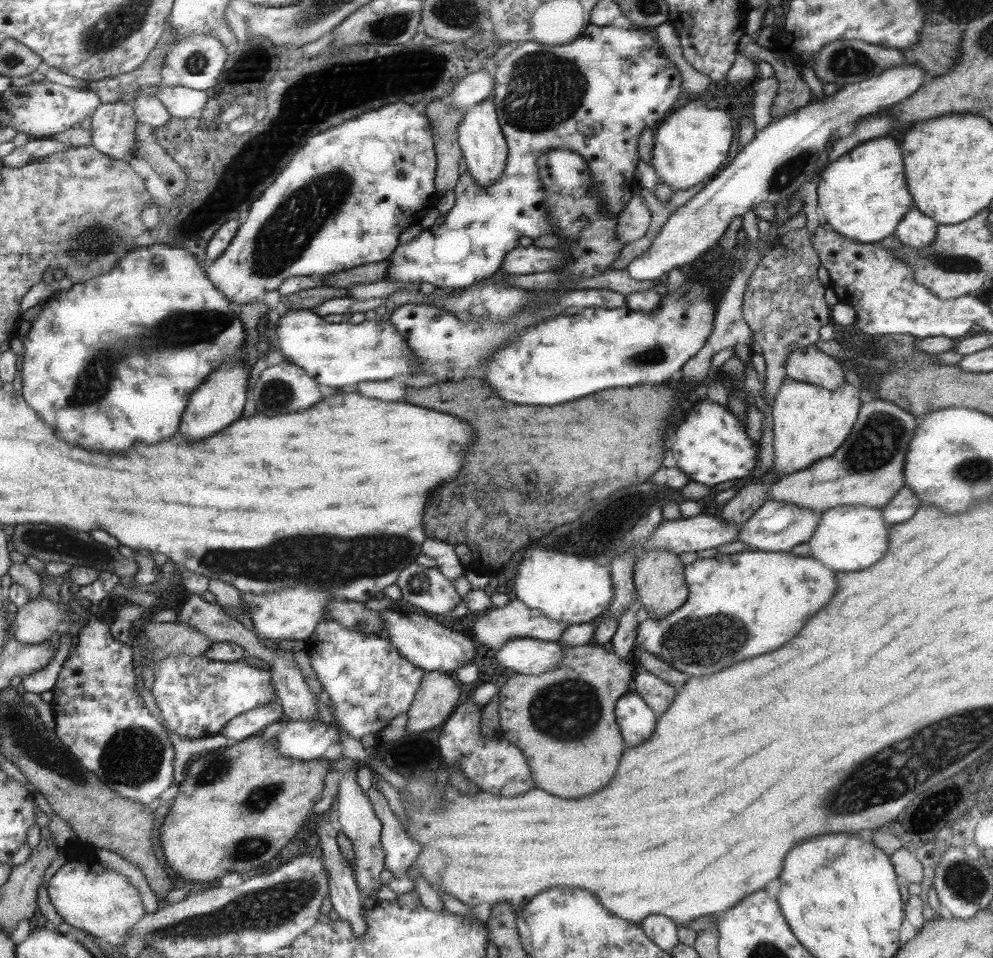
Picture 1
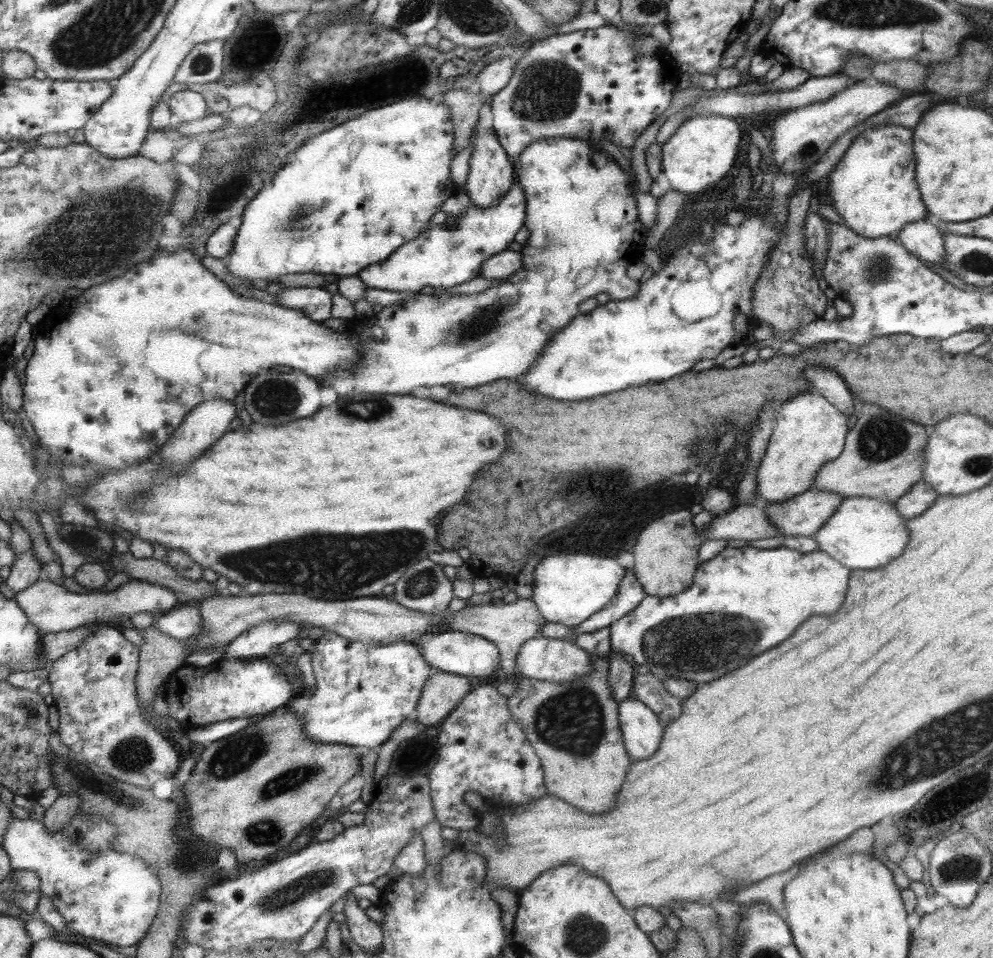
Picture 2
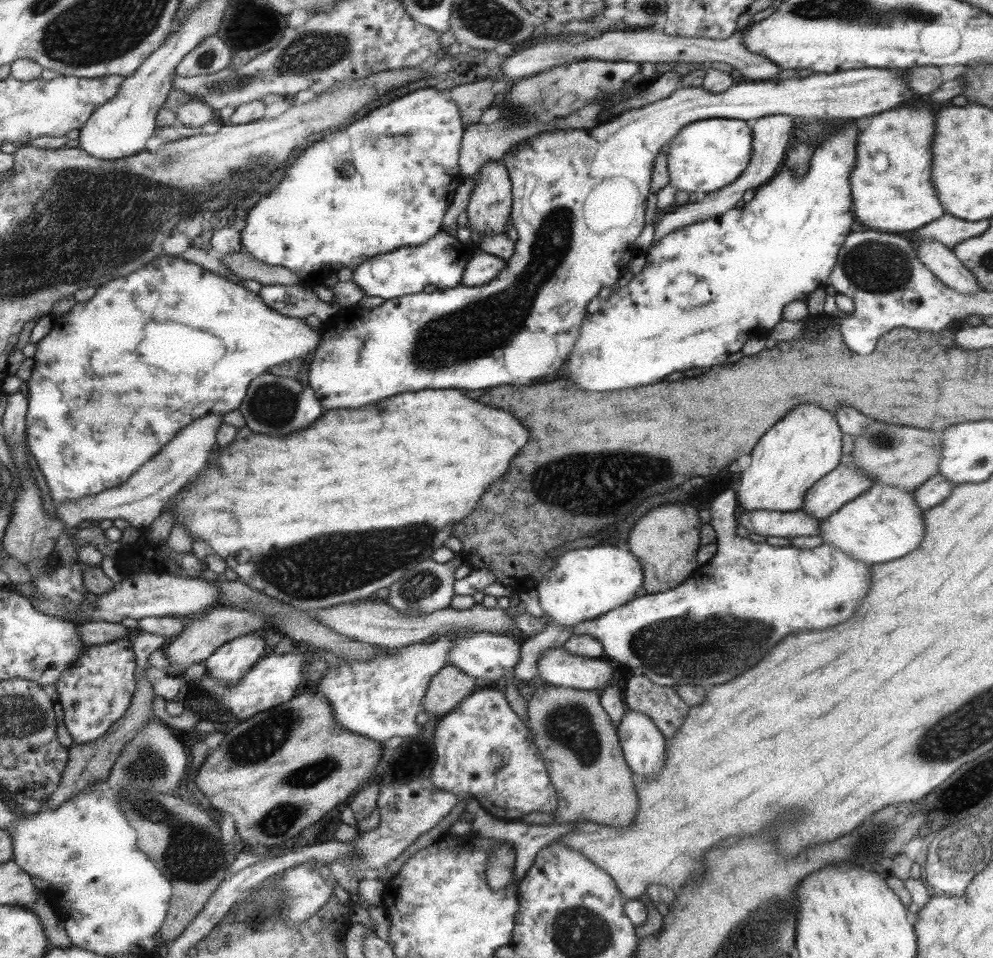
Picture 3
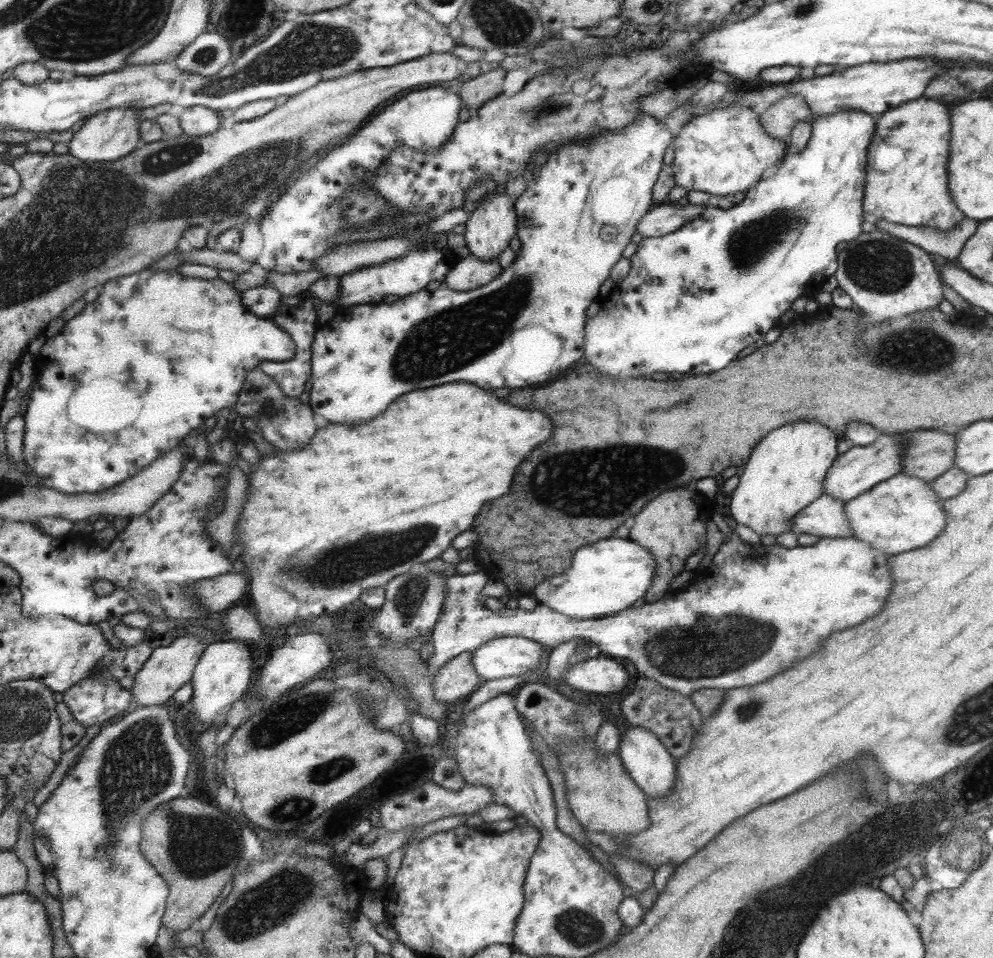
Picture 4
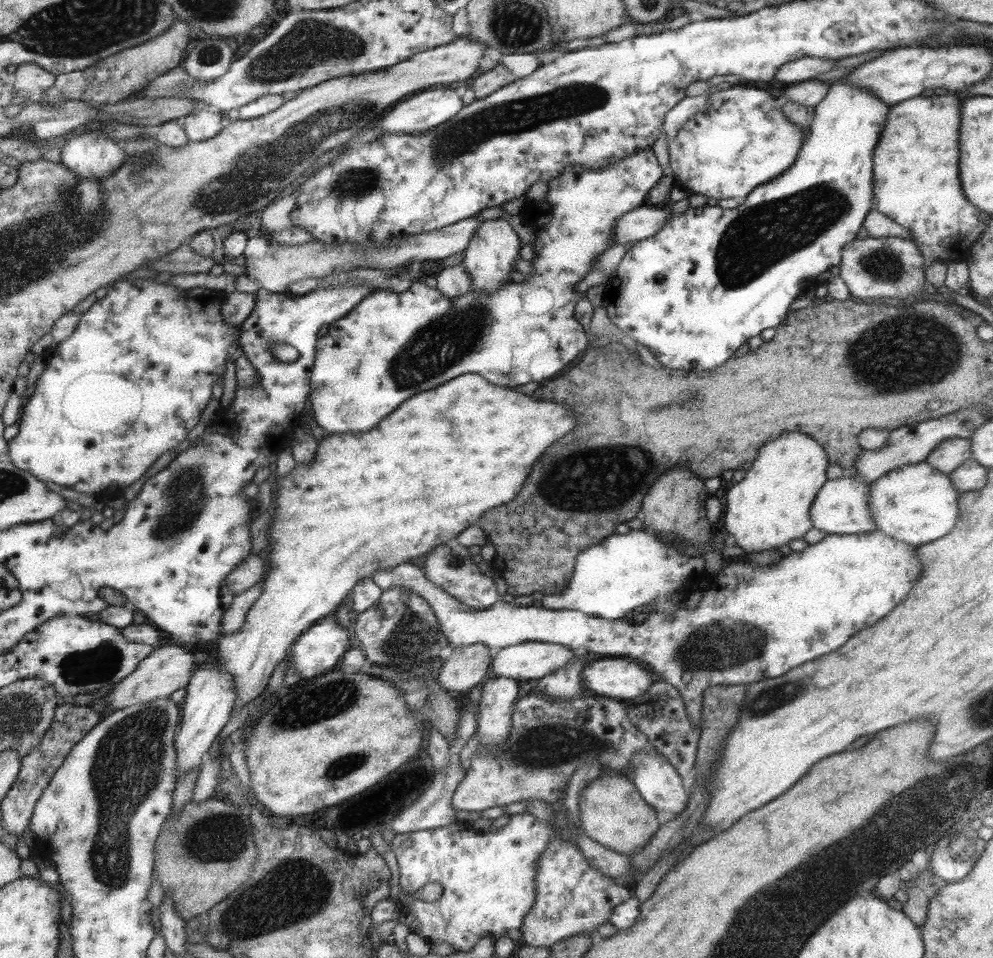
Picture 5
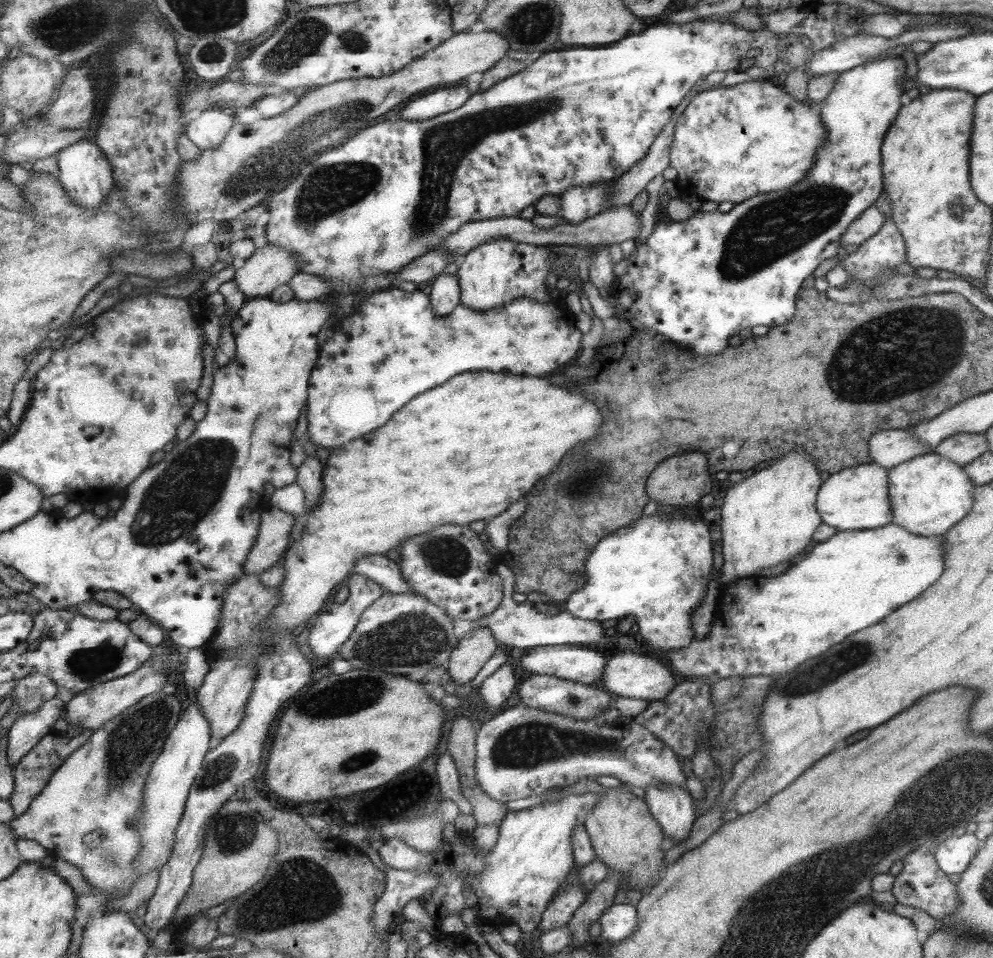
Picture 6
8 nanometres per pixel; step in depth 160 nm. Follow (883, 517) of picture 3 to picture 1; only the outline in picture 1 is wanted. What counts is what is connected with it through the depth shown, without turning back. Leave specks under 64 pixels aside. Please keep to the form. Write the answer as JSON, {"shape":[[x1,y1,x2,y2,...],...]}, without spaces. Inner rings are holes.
{"shape":[[841,505,823,510,819,517,819,526,812,534,812,538,805,542,810,548,808,555,821,561,835,572,857,572,872,567,888,552,890,542,889,526,885,524,884,518,881,518,881,513,882,509,867,505]]}

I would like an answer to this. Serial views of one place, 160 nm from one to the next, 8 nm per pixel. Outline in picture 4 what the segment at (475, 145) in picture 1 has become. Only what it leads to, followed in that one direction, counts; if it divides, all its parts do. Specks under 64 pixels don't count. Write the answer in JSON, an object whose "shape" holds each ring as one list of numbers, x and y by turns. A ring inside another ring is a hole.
{"shape":[[503,189,495,190,493,197,485,199,476,209,469,214,468,219,464,222,465,246,468,254,473,254,475,259,483,261,497,261,499,254,508,248,509,240,516,236,517,219,513,203,503,193]]}

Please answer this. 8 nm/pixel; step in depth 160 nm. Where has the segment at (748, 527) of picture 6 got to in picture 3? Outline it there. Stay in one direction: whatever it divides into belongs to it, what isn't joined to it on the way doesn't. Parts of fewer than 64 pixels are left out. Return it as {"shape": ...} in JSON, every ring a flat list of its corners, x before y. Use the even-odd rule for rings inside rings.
{"shape":[[811,404,797,406,797,410,791,410,781,422,769,428,765,438,761,438,753,448,751,464,739,478,737,504,743,511,799,511,804,506,805,494,812,486,840,465,843,459,841,437,839,423,834,416]]}

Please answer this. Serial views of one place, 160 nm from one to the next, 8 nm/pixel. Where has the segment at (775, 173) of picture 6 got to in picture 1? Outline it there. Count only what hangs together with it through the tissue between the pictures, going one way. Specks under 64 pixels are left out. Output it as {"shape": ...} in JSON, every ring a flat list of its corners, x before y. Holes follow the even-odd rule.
{"shape":[[702,97,702,100,687,101,681,108,671,113,665,122,654,128,654,147,649,164,654,168,659,180,664,185,673,186,674,190,687,190,703,180,715,177,723,160,727,158,727,150,729,150,731,142,735,142,729,116,723,114,720,109,701,110,701,108,705,108,703,99,706,97]]}

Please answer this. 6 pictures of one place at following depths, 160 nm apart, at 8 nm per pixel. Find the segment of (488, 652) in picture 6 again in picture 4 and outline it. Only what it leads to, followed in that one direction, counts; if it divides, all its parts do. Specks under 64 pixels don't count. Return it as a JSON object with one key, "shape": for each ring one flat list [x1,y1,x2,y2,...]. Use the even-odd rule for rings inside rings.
{"shape":[[465,651,442,664,433,673,434,699,451,705,457,698,471,694,480,681,472,663,472,651]]}

